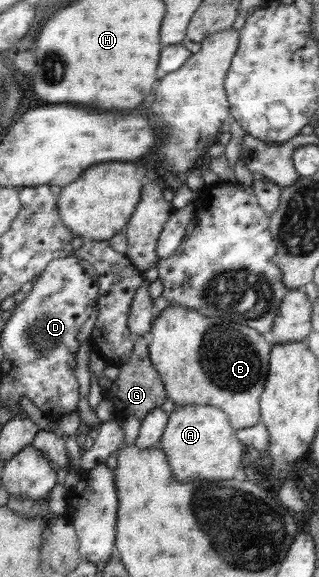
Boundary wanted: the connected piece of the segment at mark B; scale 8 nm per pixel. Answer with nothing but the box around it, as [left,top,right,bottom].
[150,305,271,429]

